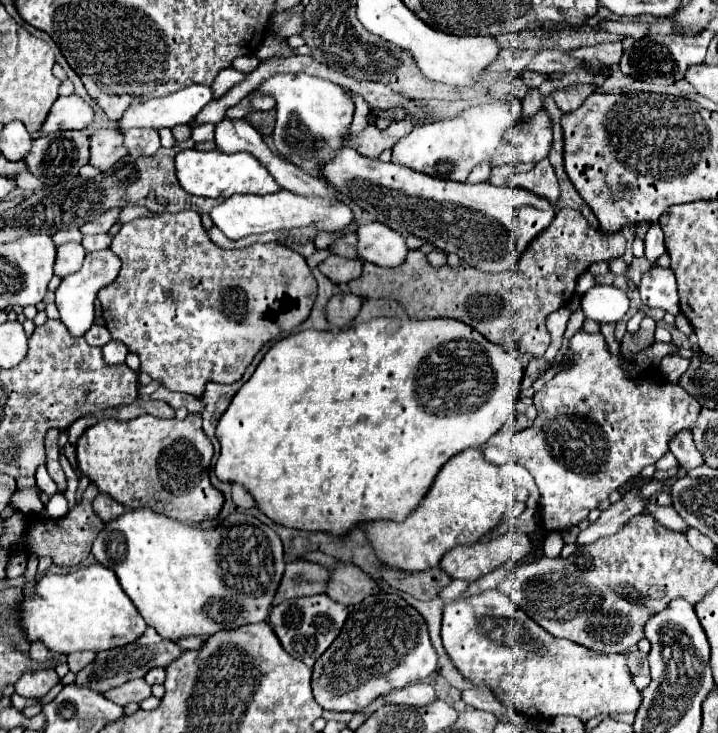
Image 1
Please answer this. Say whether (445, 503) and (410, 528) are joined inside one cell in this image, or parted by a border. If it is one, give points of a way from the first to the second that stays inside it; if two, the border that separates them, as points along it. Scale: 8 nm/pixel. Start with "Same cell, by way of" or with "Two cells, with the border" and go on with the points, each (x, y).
Same cell, by way of (413, 521)

